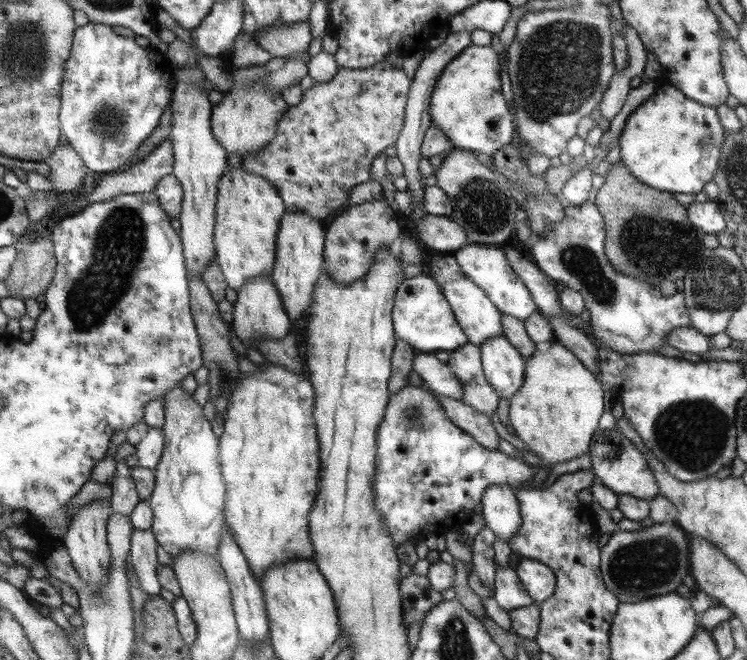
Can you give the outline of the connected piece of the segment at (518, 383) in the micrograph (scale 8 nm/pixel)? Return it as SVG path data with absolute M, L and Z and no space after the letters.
M495 336L479 347L481 364L486 381L495 389L498 398L511 398L522 388L526 362L502 336Z

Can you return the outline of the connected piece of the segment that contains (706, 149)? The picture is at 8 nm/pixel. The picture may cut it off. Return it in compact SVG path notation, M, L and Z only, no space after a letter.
M661 83L657 85L655 92L645 98L626 118L618 137L619 156L639 182L658 191L695 196L701 192L706 182L713 180L725 138L726 131L719 122L715 107L703 106L694 99L688 99L679 89Z

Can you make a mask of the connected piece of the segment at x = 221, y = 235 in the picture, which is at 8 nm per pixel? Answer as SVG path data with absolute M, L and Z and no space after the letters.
M241 166L225 168L215 201L214 246L217 267L231 290L238 292L249 278L271 275L283 212L282 197L267 179L249 173Z

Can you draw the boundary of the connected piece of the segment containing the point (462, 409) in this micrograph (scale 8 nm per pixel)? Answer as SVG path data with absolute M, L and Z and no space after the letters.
M435 395L435 398L438 400L439 407L445 412L446 418L455 426L458 426L468 435L472 435L475 442L480 443L487 450L497 449L499 437L495 433L490 420L483 414L458 400L443 395Z

